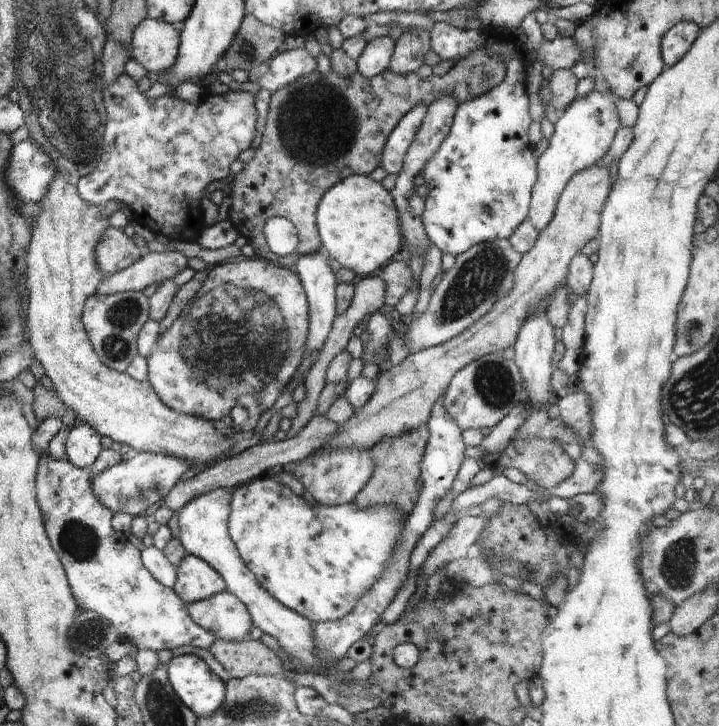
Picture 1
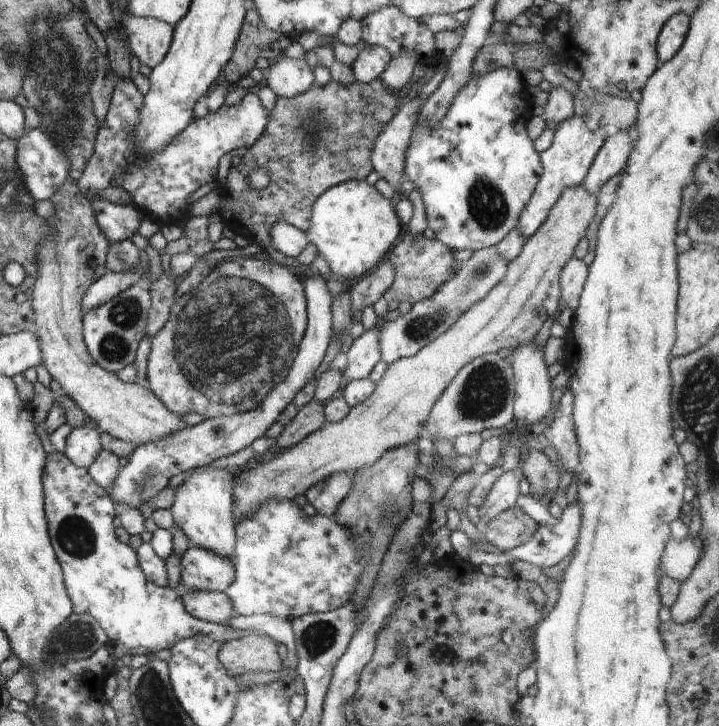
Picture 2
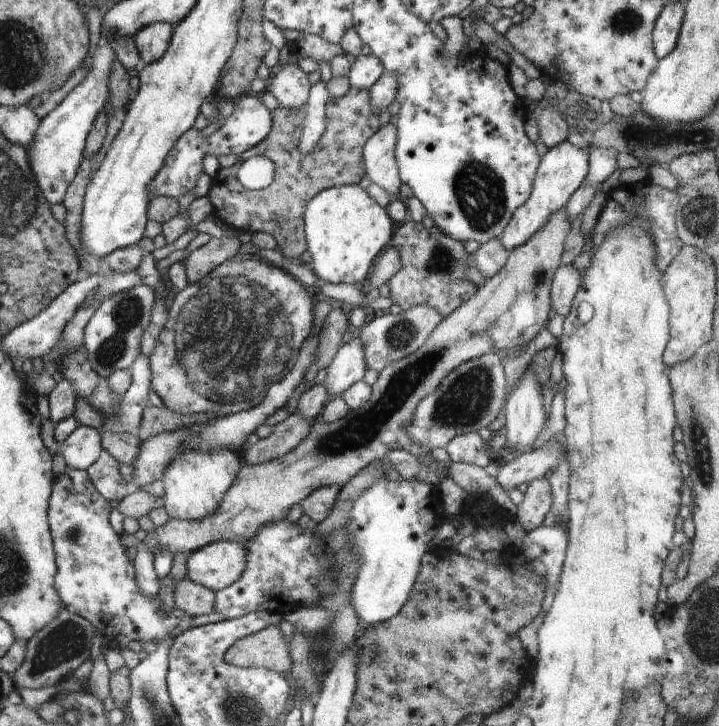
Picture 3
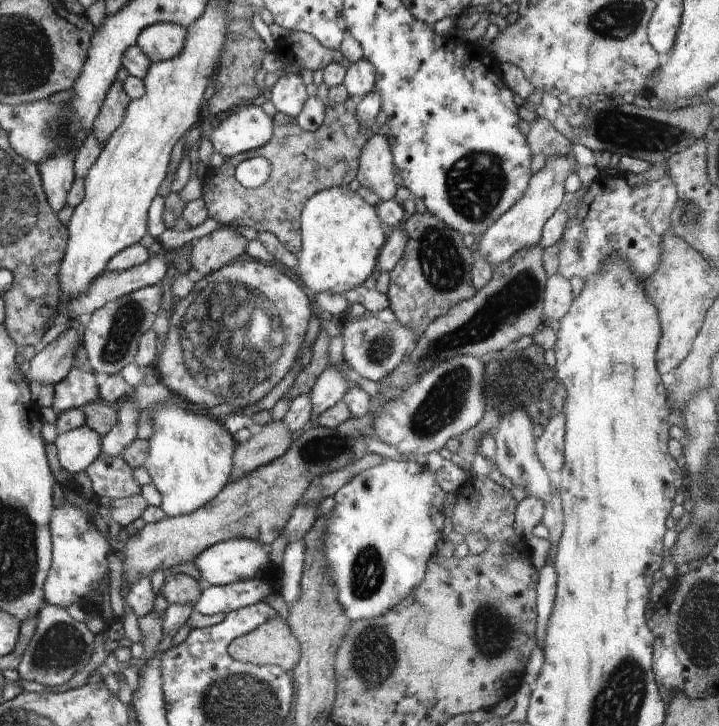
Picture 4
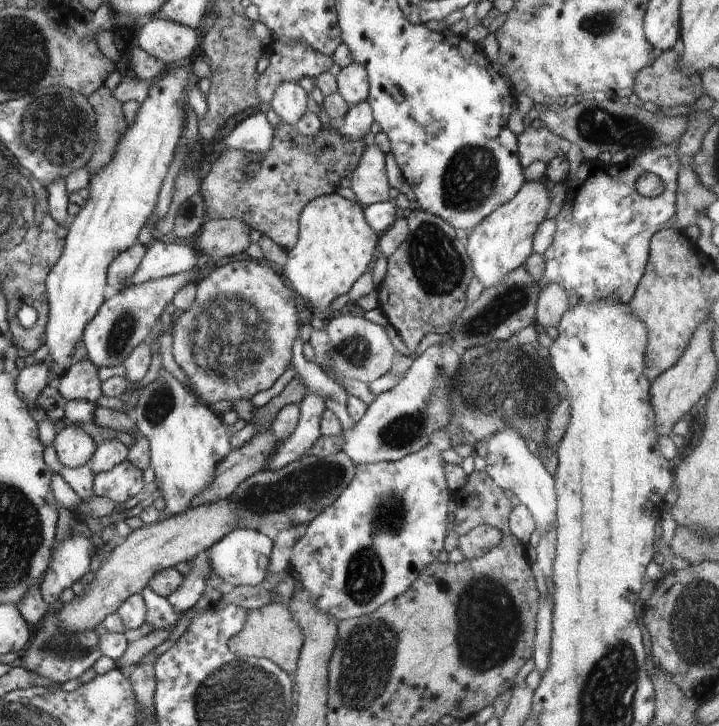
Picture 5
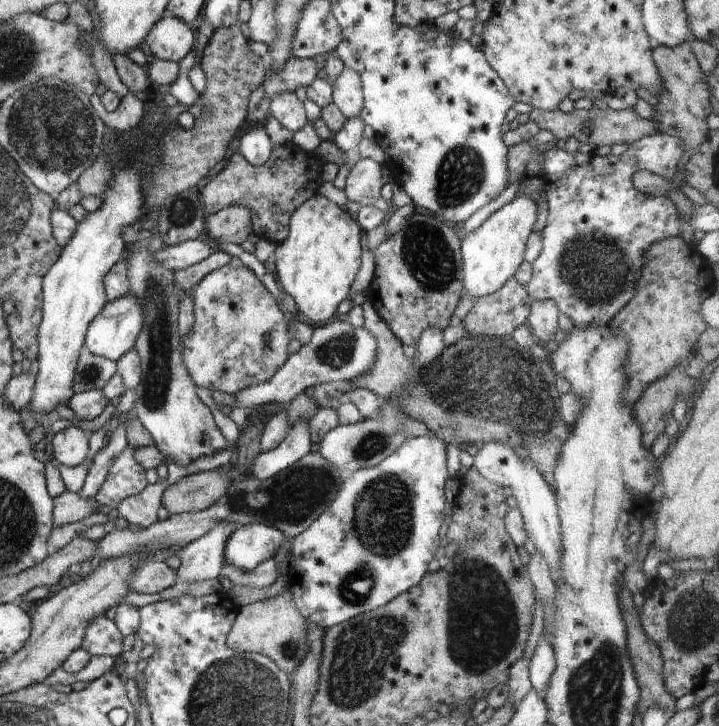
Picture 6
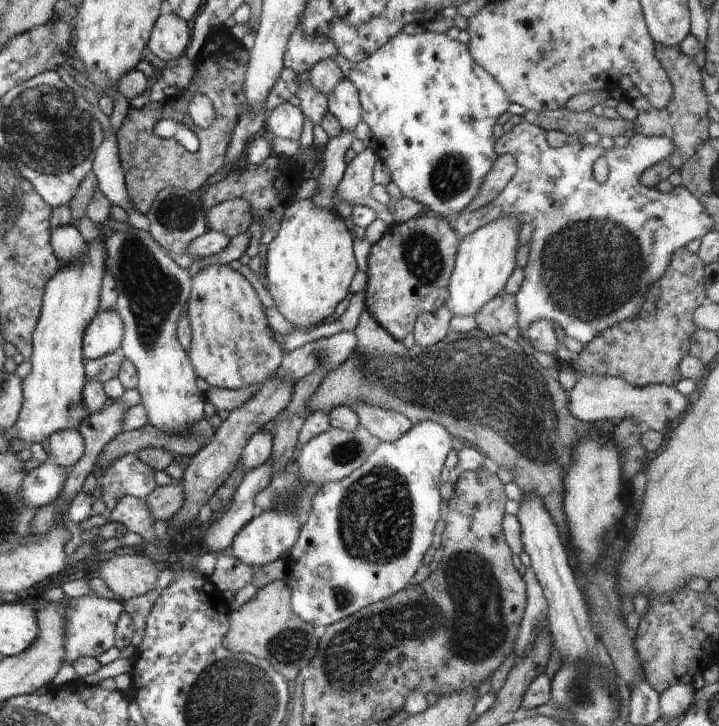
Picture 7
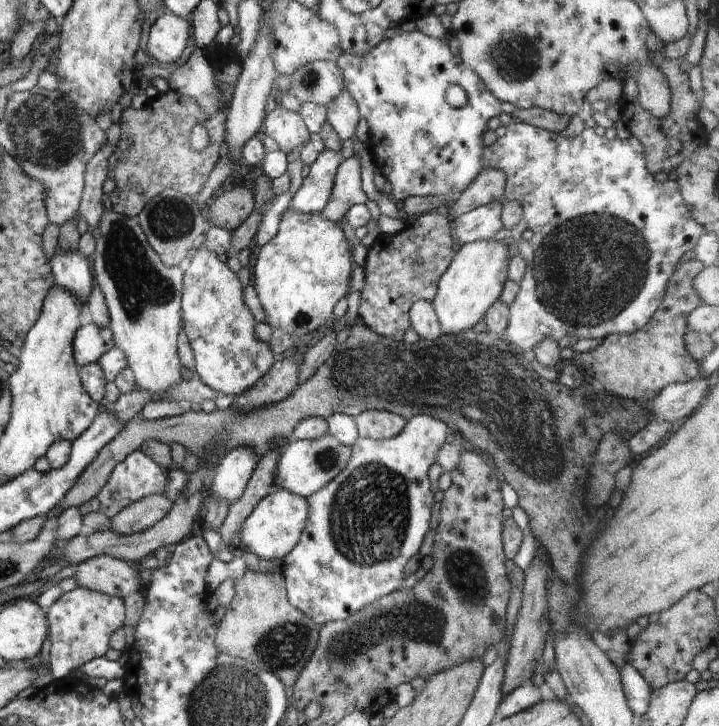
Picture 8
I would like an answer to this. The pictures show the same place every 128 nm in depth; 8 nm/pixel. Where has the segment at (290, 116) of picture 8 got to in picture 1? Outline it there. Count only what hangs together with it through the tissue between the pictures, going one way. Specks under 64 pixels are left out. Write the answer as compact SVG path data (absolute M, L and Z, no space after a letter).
M297 47L281 52L268 62L266 74L258 75L260 88L266 88L271 94L279 88L287 87L295 80L309 75L317 68L317 58L312 57L305 47Z

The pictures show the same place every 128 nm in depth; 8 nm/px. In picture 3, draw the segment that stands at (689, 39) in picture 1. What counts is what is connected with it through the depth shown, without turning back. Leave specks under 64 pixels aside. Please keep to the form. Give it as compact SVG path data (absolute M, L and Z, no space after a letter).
M674 2L665 4L662 13L656 18L654 30L652 30L652 48L658 60L668 56L674 50L684 16L684 2Z

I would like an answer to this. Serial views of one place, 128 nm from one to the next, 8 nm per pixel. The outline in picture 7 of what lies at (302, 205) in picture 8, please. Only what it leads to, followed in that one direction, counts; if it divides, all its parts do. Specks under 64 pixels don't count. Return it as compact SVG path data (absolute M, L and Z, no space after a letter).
M343 131L340 136L331 138L326 144L320 156L322 171L316 179L318 189L310 198L316 206L326 208L326 210L334 209L334 192L344 175L347 166L344 158L353 140L355 138L352 133Z

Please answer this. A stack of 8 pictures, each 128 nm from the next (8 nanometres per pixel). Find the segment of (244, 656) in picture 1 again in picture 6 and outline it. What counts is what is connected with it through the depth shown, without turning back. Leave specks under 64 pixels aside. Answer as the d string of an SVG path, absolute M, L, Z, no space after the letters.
M289 588L274 598L238 607L238 612L226 638L228 648L238 653L259 653L270 658L290 678L308 656L308 622L296 610Z

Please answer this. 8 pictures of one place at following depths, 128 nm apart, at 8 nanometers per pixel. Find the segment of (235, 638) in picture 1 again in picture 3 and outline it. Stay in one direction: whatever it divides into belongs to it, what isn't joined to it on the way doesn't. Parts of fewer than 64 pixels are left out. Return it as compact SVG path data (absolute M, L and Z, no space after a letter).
M178 580L173 596L175 609L182 610L190 617L214 612L214 592L192 580Z

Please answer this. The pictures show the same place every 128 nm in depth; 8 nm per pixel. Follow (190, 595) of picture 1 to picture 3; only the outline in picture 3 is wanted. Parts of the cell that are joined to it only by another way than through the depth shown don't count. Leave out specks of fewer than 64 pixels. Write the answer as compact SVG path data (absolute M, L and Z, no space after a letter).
M236 541L206 544L187 556L185 578L213 592L237 582L246 568L246 548Z

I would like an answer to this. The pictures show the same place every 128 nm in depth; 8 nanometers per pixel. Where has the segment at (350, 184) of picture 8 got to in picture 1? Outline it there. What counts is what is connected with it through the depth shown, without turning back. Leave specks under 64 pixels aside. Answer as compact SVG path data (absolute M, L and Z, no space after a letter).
M425 104L416 105L400 119L400 122L388 135L380 160L380 166L388 174L400 172L405 154L422 126L422 119L425 118L426 111L427 106Z

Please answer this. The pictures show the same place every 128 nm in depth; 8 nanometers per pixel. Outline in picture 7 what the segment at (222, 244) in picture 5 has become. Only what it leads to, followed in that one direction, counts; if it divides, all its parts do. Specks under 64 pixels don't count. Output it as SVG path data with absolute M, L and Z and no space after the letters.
M244 198L220 202L206 210L206 214L209 229L226 234L228 239L249 230L254 216L250 202Z

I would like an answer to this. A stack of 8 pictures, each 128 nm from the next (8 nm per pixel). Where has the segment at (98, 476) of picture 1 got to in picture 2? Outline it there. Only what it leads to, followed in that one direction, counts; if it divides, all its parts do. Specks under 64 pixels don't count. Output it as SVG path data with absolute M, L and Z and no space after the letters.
M311 266L307 268L307 272L301 277L301 280L307 300L307 327L302 337L302 344L299 344L298 352L295 354L294 364L290 367L290 372L278 384L275 384L274 388L270 389L269 394L262 400L262 404L259 404L258 408L252 412L230 415L229 417L210 417L202 424L188 425L157 443L136 447L130 458L124 461L118 469L118 474L110 485L109 497L114 504L138 509L160 494L160 491L168 486L172 476L176 476L180 472L188 472L188 470L194 471L211 464L217 458L242 450L257 438L265 436L266 430L278 421L277 418L282 414L282 410L308 384L316 369L322 364L333 337L331 313L333 297L328 291L326 281L321 277L320 272Z

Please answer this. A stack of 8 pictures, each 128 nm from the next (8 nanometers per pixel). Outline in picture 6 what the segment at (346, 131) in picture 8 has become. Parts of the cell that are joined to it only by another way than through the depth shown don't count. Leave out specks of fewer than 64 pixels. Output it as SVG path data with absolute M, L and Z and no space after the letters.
M344 68L332 86L332 102L342 112L346 120L360 117L363 108L363 94L360 76Z

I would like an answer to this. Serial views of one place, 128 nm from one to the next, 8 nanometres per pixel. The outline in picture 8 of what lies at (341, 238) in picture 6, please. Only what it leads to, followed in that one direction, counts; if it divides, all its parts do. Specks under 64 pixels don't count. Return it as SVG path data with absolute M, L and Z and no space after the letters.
M288 207L279 223L277 234L261 248L256 249L258 259L253 269L252 282L259 303L265 308L271 328L281 328L299 341L309 332L322 326L330 316L336 303L347 296L351 290L351 274L354 269L353 252L338 223L322 215L303 213L294 207Z

